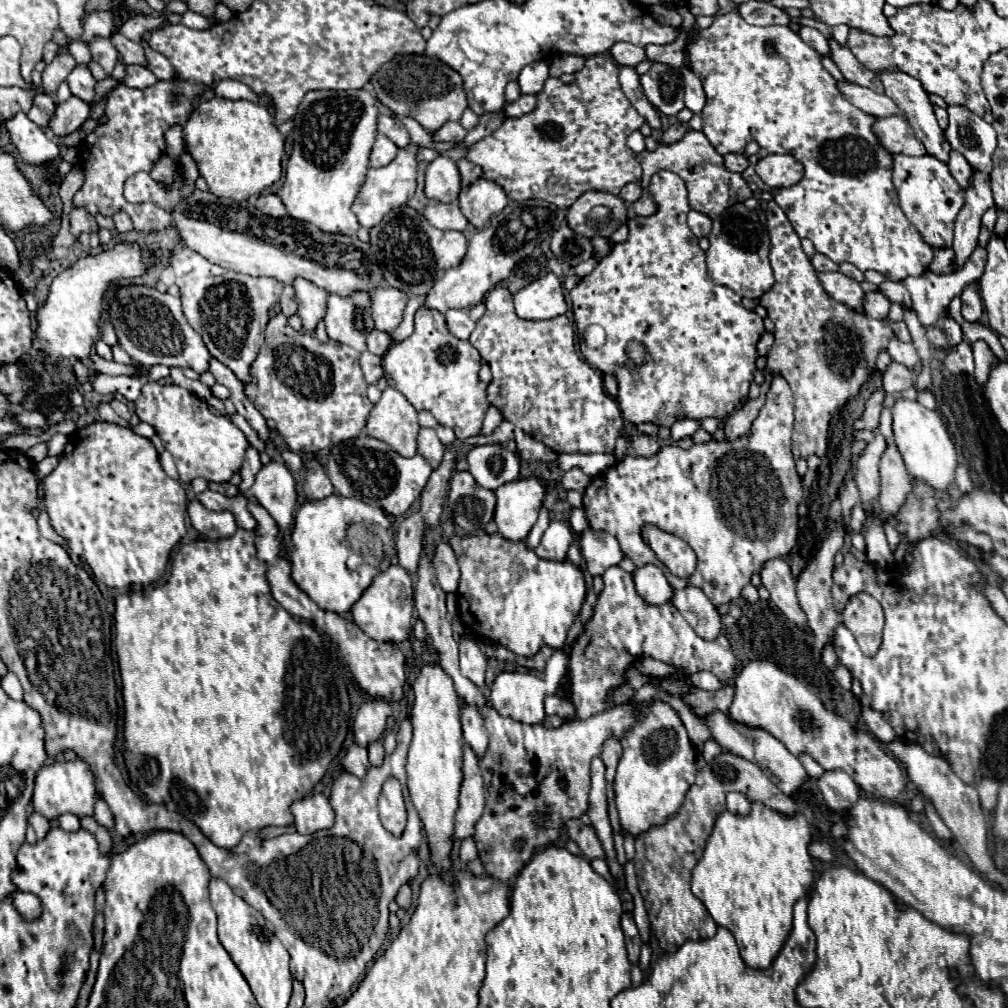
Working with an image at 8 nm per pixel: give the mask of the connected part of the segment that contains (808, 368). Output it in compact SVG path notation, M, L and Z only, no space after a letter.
M770 200L766 206L766 227L770 238L769 260L774 270L774 286L760 298L760 304L768 310L768 318L774 322L774 344L766 354L766 370L780 370L782 376L792 384L796 400L796 420L792 434L792 454L794 458L808 458L810 454L822 457L828 448L828 426L832 414L842 408L850 398L854 398L860 386L868 380L868 372L876 368L876 356L880 350L888 348L892 328L888 320L868 318L846 304L832 300L816 278L816 270L810 258L800 246L800 238L794 232L784 210Z

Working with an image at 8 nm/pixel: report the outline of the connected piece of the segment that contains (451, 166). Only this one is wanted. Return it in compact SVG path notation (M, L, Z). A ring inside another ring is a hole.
M446 154L438 156L426 168L426 198L438 202L456 202L460 194L460 172L456 162L452 162Z

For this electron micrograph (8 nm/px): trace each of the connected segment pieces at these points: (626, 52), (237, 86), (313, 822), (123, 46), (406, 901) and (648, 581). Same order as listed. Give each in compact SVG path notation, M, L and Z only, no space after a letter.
M616 42L616 44L612 46L610 54L612 54L612 58L614 58L620 66L632 66L632 68L634 68L634 66L640 64L642 60L646 60L644 50L642 50L640 46L630 44L630 42Z
M222 80L214 86L214 92L216 96L222 96L222 98L230 98L230 100L250 100L250 102L258 102L258 104L264 104L264 106L272 106L272 102L268 100L268 96L256 96L246 84L242 82L236 82L236 80Z
M312 794L296 800L290 806L290 812L294 814L294 826L300 834L326 830L334 824L334 810L324 794Z
M114 32L110 36L110 40L116 46L116 50L118 50L118 54L120 54L120 58L122 58L124 64L140 64L140 66L146 66L144 64L144 50L142 50L140 44L128 40L120 32Z
M404 884L404 886L398 890L396 902L398 902L400 908L410 908L410 904L412 904L412 890L410 890L410 884Z
M646 564L642 568L636 568L632 572L632 578L634 578L636 592L642 596L646 604L664 604L672 598L674 590L658 566Z

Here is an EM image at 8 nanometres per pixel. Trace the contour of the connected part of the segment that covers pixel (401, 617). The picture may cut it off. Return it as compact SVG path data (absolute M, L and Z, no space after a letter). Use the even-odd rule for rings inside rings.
M398 564L380 572L372 584L364 590L360 600L352 606L354 622L362 628L364 634L378 642L402 642L410 636L414 614L414 588L412 576Z

